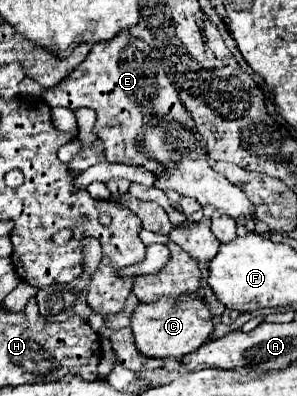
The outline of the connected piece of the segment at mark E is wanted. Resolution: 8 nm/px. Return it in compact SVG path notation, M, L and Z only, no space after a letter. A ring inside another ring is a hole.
M122 31L116 39L108 43L96 43L90 49L88 57L64 79L64 83L56 85L42 93L50 107L64 105L68 109L76 107L90 107L96 111L94 135L104 143L104 155L110 163L124 163L124 165L142 165L154 175L166 171L162 163L158 163L144 147L140 145L138 137L158 121L178 123L188 127L188 111L184 109L178 91L170 83L164 69L154 59L152 51L146 43L136 41L130 31Z

